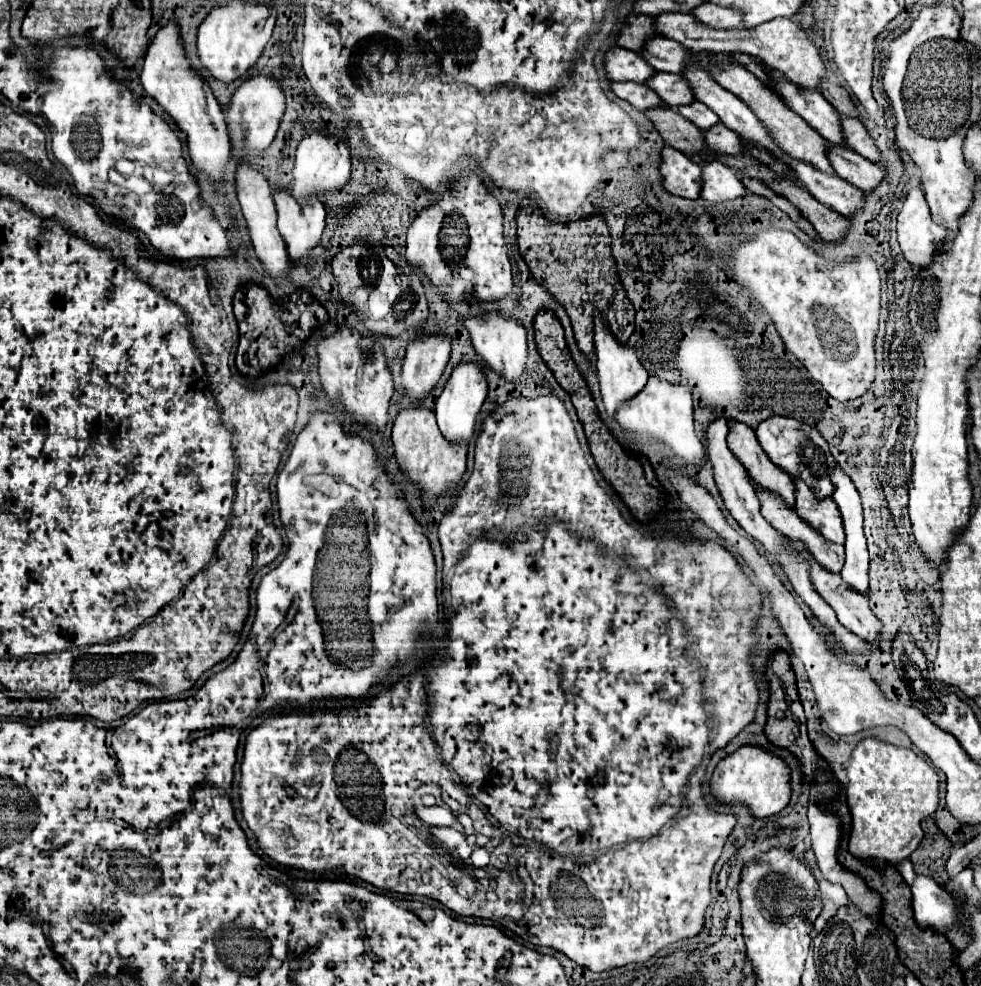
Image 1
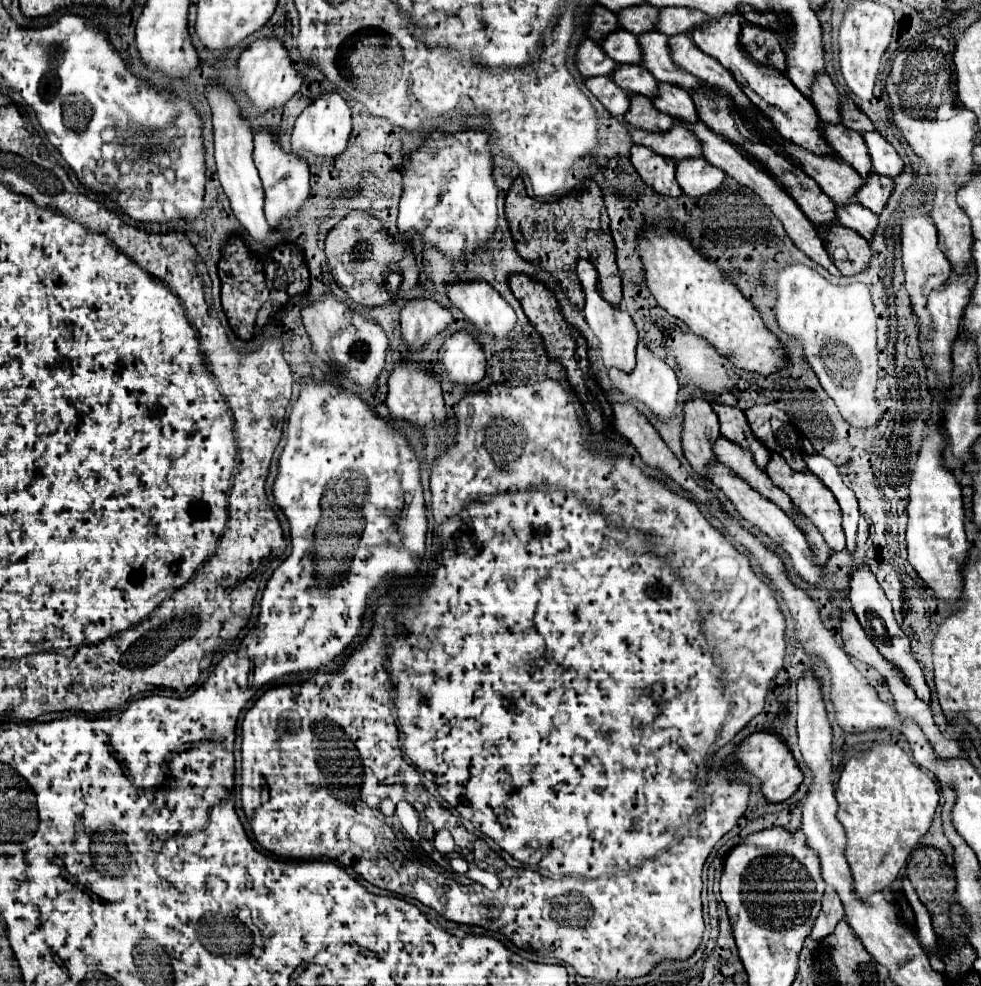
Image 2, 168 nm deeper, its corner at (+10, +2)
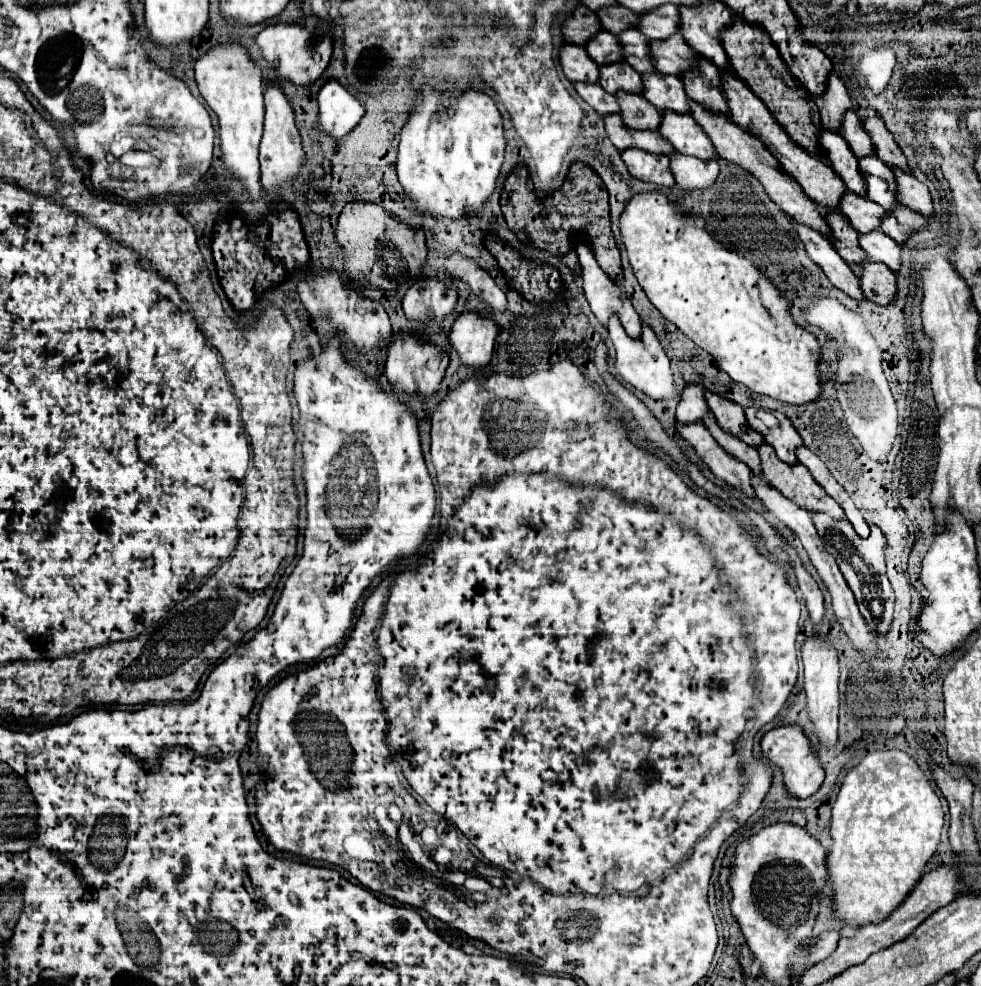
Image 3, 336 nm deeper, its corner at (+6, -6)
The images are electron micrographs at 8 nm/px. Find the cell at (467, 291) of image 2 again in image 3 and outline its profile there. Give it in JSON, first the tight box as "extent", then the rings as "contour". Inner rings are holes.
{"extent":[446,253,506,311],"contour":[[[454,253],[454,255],[450,255],[446,259],[446,269],[450,271],[452,279],[464,281],[470,287],[470,291],[482,303],[486,303],[494,311],[506,311],[506,295],[504,295],[504,291],[472,259],[466,259],[466,257]]]}

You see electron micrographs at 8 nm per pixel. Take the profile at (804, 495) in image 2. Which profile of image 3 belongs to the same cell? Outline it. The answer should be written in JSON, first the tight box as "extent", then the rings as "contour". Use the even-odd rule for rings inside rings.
{"extent":[758,443,846,519],"contour":[[[768,443],[760,445],[758,453],[762,459],[764,477],[782,495],[808,509],[810,513],[826,513],[832,519],[846,519],[844,509],[812,479],[804,465],[796,463],[790,467],[788,463],[780,461]]]}

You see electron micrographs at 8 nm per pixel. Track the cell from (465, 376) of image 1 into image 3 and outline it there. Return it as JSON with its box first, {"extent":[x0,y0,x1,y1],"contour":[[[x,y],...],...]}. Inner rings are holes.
{"extent":[450,313,498,369],"contour":[[[464,313],[456,319],[450,331],[450,347],[460,357],[460,363],[472,369],[484,369],[492,359],[498,327],[476,313]]]}

